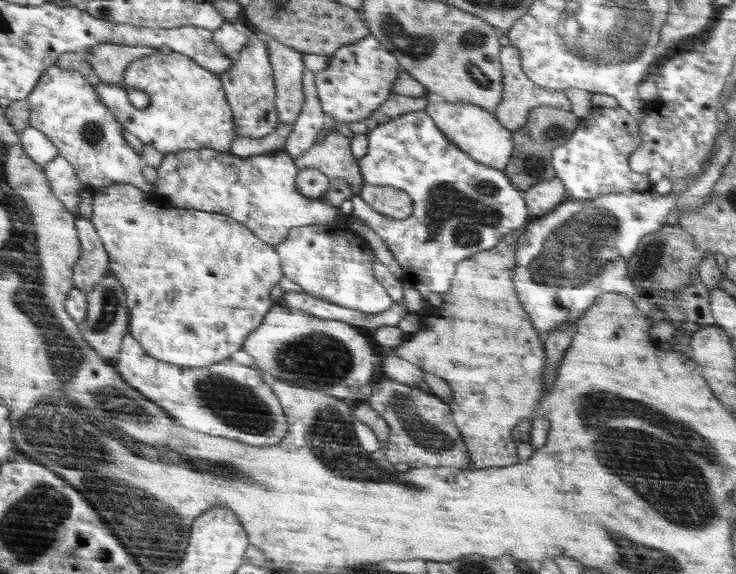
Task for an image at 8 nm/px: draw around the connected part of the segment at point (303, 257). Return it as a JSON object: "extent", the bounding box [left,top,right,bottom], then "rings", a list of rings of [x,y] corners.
{"extent":[275,220,394,314],"rings":[[[348,220],[344,223],[324,223],[319,226],[309,225],[291,229],[289,236],[275,247],[280,255],[281,266],[284,268],[285,278],[298,284],[304,293],[317,296],[339,304],[344,308],[353,308],[366,314],[378,314],[392,308],[394,300],[390,298],[388,291],[374,279],[372,263],[376,261],[375,254],[362,236],[354,234],[350,229]]]}

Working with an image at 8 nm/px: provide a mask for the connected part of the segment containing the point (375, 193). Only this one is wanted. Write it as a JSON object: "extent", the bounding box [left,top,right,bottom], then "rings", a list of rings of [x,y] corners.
{"extent":[358,183,414,220],"rings":[[[363,183],[358,195],[374,211],[390,218],[404,220],[414,210],[411,196],[408,196],[407,192],[393,186]]]}

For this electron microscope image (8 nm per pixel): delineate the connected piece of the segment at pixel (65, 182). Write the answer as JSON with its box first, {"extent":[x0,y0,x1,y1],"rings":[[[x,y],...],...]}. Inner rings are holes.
{"extent":[45,155,89,219],"rings":[[[60,155],[47,164],[45,171],[53,186],[54,194],[66,203],[69,211],[72,211],[77,219],[82,218],[80,203],[83,198],[80,194],[89,189],[81,181],[77,167],[69,159]]]}

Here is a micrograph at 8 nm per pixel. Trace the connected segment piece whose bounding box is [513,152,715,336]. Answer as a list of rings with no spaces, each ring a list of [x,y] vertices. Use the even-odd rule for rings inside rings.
[[[714,152],[710,153],[703,167],[695,175],[681,182],[681,189],[672,190],[668,194],[659,195],[642,191],[632,194],[610,193],[594,200],[566,199],[552,213],[532,220],[532,224],[526,228],[526,232],[517,241],[517,266],[514,268],[513,278],[518,278],[518,294],[522,294],[522,302],[526,302],[526,310],[530,310],[530,318],[534,318],[534,326],[542,330],[542,336],[552,332],[562,322],[566,322],[564,325],[567,325],[568,321],[576,322],[585,310],[605,293],[623,294],[631,298],[638,310],[645,315],[653,310],[651,303],[653,298],[638,290],[634,282],[628,278],[627,260],[634,256],[634,252],[646,234],[664,227],[666,216],[675,210],[674,207],[677,200],[681,198],[681,194],[702,177],[714,157]]]

